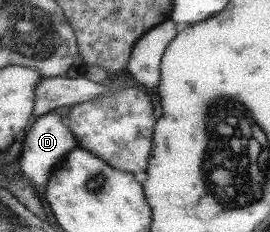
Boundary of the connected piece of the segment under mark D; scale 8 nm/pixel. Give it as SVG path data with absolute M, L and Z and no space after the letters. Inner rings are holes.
M43 114L30 121L23 140L22 150L16 160L16 164L22 174L44 192L45 184L49 180L50 173L57 168L57 164L65 160L69 152L76 147L72 138L72 132L68 132L66 126L62 126L60 118L56 114Z

